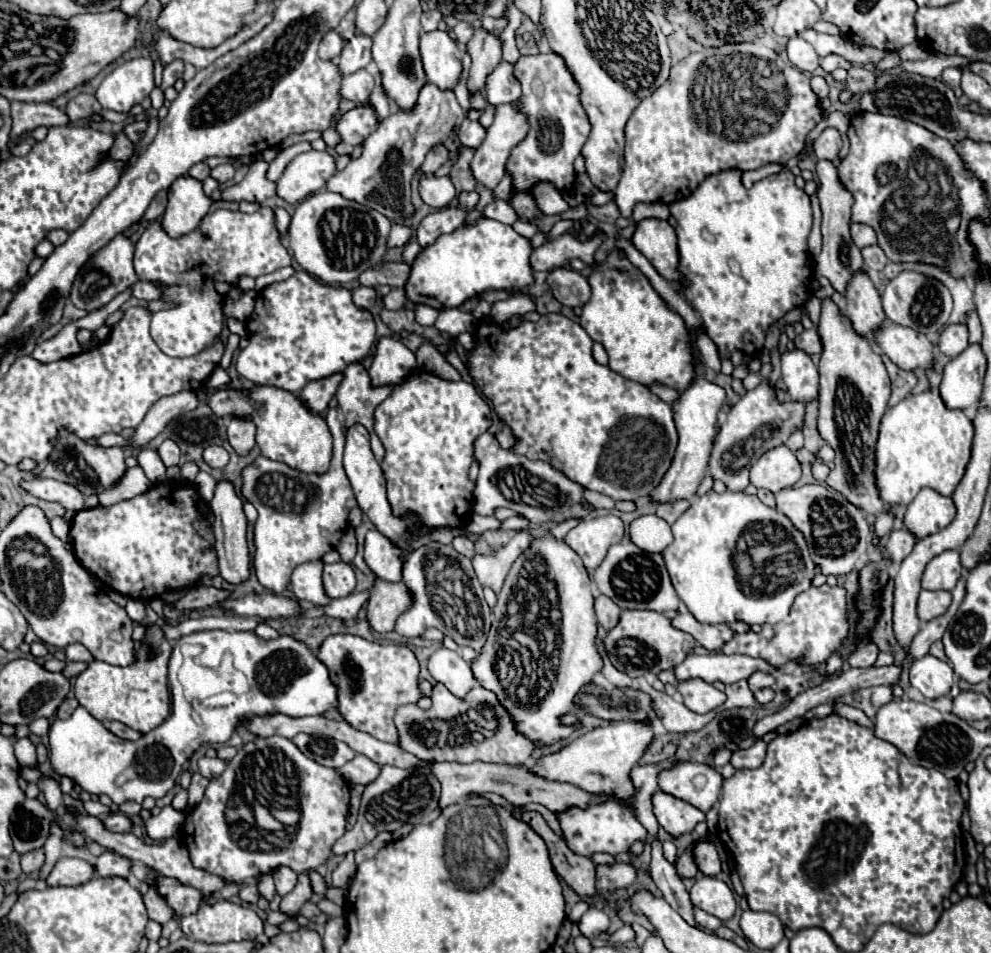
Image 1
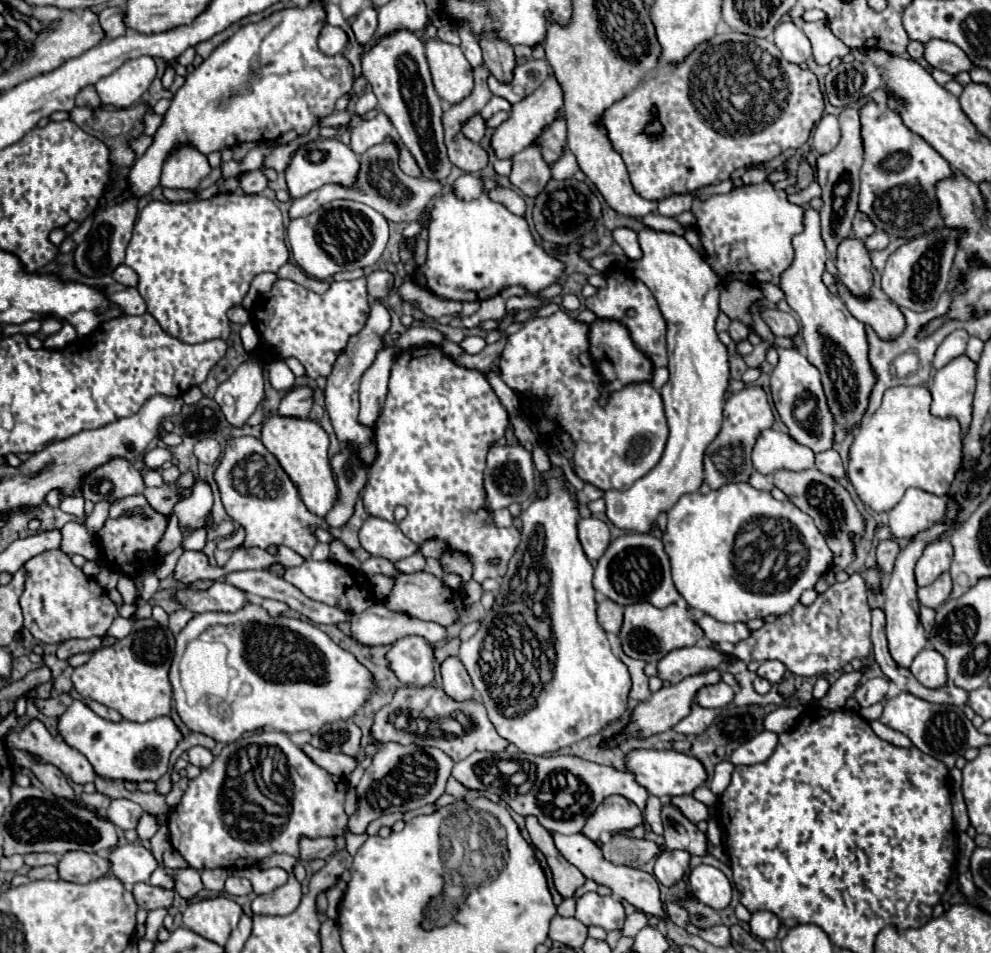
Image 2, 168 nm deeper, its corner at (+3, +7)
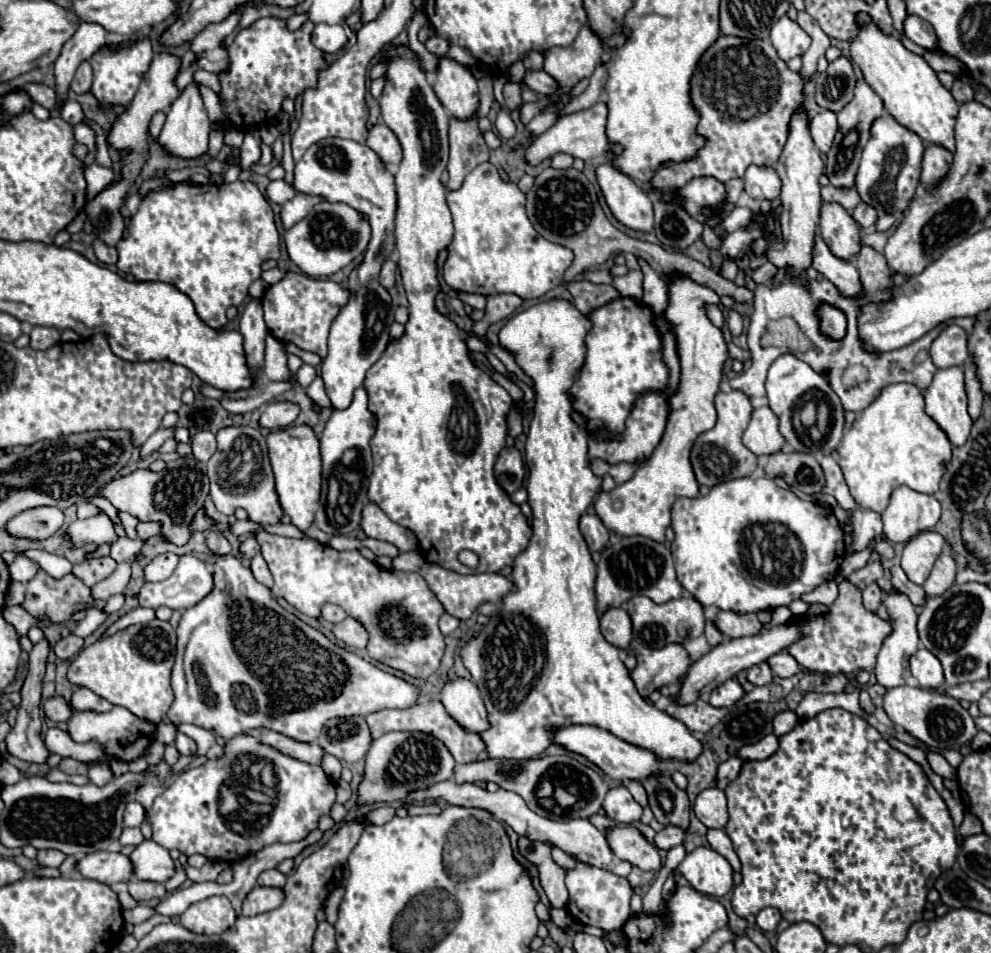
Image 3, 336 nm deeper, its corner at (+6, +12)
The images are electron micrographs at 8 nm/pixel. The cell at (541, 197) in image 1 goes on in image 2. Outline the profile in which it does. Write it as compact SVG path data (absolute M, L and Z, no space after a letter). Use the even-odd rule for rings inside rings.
M528 145L512 157L510 183L528 197L538 197L552 179L550 167L544 163L538 145Z

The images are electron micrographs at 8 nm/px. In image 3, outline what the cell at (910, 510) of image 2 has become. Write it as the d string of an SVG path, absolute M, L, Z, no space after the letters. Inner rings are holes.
M907 486L893 492L887 510L883 512L883 536L889 542L907 542L919 532L933 528L939 522L941 504Z

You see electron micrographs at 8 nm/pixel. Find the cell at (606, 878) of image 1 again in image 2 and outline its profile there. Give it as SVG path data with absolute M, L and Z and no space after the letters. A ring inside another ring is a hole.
M624 833L612 835L612 839L602 847L604 859L616 865L628 865L628 867L642 867L658 853L658 845L646 839L634 839Z

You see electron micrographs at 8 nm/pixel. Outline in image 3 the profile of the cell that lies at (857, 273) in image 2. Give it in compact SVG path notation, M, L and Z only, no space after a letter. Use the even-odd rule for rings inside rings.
M823 202L819 212L819 232L831 252L839 258L853 258L861 248L857 222L841 204Z

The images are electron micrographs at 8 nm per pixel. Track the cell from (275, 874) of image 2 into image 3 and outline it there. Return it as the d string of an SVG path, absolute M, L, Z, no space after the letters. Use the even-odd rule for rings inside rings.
M265 870L259 874L257 878L257 884L259 886L273 886L273 888L283 888L285 884L285 876L279 872L279 870Z

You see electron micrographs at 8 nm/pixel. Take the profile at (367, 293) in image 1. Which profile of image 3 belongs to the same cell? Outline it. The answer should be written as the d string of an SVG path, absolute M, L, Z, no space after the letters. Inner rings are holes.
M389 258L389 260L383 264L381 276L379 276L379 280L381 280L381 284L383 284L385 288L393 288L393 284L395 284L395 272L397 272L397 262Z

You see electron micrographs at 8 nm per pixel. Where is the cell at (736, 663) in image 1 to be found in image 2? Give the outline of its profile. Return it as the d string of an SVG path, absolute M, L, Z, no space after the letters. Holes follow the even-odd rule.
M682 647L670 651L658 661L658 677L662 681L680 683L688 675L698 675L700 671L712 671L712 667L722 667L730 663L732 657L716 651L714 647Z

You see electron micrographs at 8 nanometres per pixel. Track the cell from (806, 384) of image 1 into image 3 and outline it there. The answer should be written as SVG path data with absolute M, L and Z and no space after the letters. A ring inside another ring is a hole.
M783 354L773 362L767 374L767 400L771 410L781 420L781 434L789 442L795 452L807 454L831 454L837 450L843 430L845 430L845 416L839 396L827 386L827 380L815 372L809 364L801 362L793 354ZM811 404L811 422L805 424L803 408Z

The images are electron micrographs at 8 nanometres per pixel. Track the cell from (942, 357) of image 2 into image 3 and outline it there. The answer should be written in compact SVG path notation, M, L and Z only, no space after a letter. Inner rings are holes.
M949 324L941 330L941 334L931 344L931 358L933 364L939 368L949 366L963 366L963 360L967 360L967 334L963 328Z

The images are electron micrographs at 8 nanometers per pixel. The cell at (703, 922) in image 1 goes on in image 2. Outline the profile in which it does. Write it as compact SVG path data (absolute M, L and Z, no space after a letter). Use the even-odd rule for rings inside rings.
M666 849L654 865L654 875L656 879L666 885L666 887L676 887L680 879L684 877L686 869L690 863L690 853L686 851L670 851Z

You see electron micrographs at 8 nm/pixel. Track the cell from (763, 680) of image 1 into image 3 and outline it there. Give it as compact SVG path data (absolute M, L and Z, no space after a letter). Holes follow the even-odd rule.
M787 652L775 654L773 658L767 660L767 664L771 666L773 674L781 676L781 678L789 678L789 676L795 676L795 674L801 672L801 666L797 664L797 660L791 654L787 654Z

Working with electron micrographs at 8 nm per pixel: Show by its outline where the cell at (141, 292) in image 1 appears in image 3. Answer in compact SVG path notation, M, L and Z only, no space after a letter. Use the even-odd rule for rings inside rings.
M95 238L93 240L93 250L95 250L95 256L101 262L105 262L105 264L117 264L117 250L113 246L107 246L105 242Z

